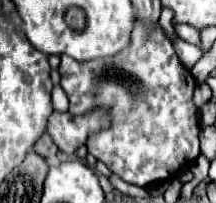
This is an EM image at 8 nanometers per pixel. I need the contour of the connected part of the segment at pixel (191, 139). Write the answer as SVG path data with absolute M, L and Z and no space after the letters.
M136 22L132 44L114 58L78 62L64 54L58 72L70 100L70 114L78 116L98 106L110 108L112 128L92 134L86 146L124 182L136 186L166 182L188 158L192 162L200 156L198 108L192 102L196 80L182 66L160 26L148 30Z

